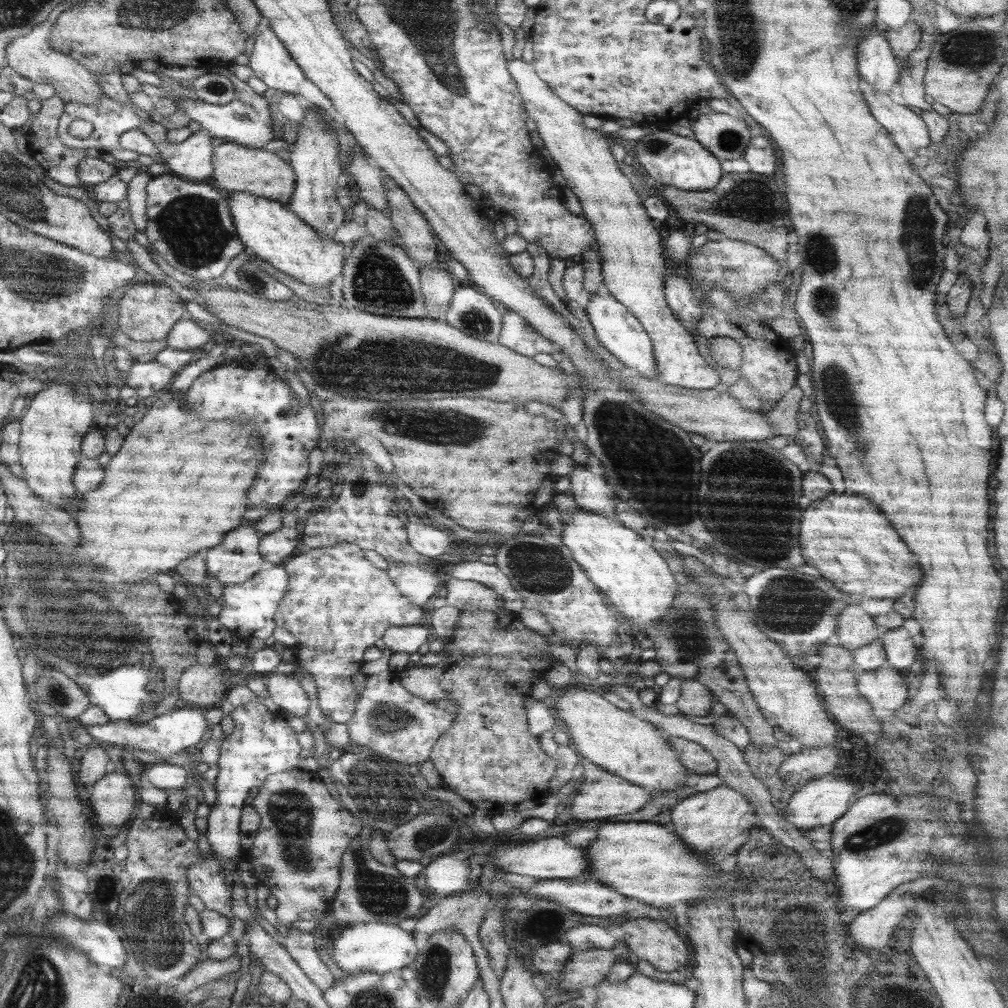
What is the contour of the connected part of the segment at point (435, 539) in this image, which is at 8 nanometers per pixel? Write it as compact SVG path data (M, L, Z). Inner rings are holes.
M408 522L406 524L406 530L408 530L407 539L410 542L410 546L416 552L424 554L424 556L430 556L430 558L436 558L436 556L442 556L442 554L452 554L452 536L448 532L442 532L442 530L436 530L432 526L426 526L426 524L412 524Z

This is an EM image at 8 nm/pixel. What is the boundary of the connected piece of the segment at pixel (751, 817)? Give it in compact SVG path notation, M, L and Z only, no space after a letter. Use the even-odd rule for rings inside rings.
M719 785L704 792L694 792L672 810L672 833L686 843L686 847L698 858L710 865L728 860L737 854L750 832L756 830L756 816L749 800L729 786Z

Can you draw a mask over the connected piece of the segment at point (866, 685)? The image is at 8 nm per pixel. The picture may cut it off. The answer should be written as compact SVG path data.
M886 662L880 670L857 675L857 689L872 708L884 708L886 711L898 710L909 700L904 678Z

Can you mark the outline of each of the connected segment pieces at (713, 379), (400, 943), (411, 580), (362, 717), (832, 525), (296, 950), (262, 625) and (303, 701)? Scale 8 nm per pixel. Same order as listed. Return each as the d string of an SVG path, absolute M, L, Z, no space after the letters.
M513 58L508 63L508 72L518 85L518 92L527 115L536 122L538 134L544 141L544 148L550 152L552 160L556 163L555 168L560 170L560 174L567 180L567 186L580 201L583 210L581 216L592 225L597 252L602 257L603 283L607 286L610 294L642 323L645 332L651 338L658 379L666 384L687 389L699 391L714 389L719 383L718 373L700 355L693 334L688 332L688 329L678 320L666 302L664 285L665 273L668 272L669 264L662 245L663 238L657 230L658 224L648 216L643 199L636 192L632 181L620 171L618 163L612 155L609 136L602 136L598 131L583 127L583 114L560 100L536 74L532 63Z
M358 922L350 925L328 946L332 962L346 975L361 973L384 975L392 971L401 971L402 968L412 966L418 956L413 933L404 931L399 924L385 922Z
M390 566L388 576L396 582L397 589L404 598L414 606L424 606L432 596L437 596L436 590L445 586L444 580L432 572L426 572L418 566Z
M382 671L367 675L366 685L359 692L354 712L345 722L344 731L349 734L351 749L368 747L393 764L409 764L415 770L430 758L435 742L452 726L455 716L456 713L408 692L402 686L399 674Z
M812 471L803 474L801 490L804 496L814 500L804 510L800 526L800 548L808 566L816 568L838 590L850 594L860 592L872 598L902 598L906 592L916 590L922 582L922 570L914 554L870 500L832 494L828 479Z
M290 926L288 936L285 937L282 945L292 956L292 960L302 968L302 972L323 992L335 985L334 976L317 952L312 932L298 932L296 927Z
M273 565L268 570L257 572L242 584L226 584L223 590L222 609L216 619L230 632L236 632L236 636L242 638L258 638L264 640L272 636L272 630L276 628L274 624L274 612L278 610L278 605L287 593L288 573L282 565Z
M275 673L264 679L268 698L278 706L281 714L307 716L310 701L294 675Z

